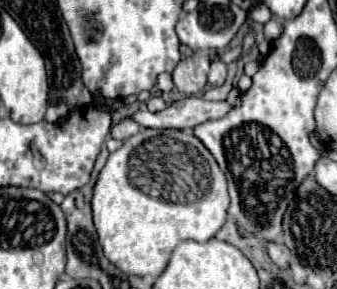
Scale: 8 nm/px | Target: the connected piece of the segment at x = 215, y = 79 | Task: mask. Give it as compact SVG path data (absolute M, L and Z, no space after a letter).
M213 58L211 62L211 70L209 70L209 84L211 86L221 86L227 78L227 66L223 60L219 58Z

